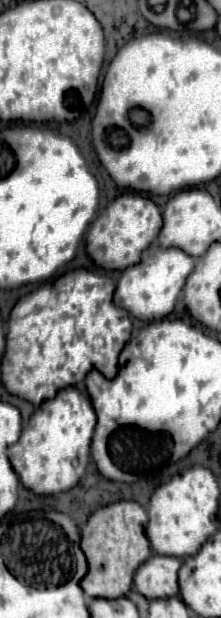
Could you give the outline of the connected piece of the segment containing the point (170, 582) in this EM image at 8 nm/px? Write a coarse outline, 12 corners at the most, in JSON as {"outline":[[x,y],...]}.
{"outline":[[153,555],[135,573],[147,599],[179,593],[177,557]]}

